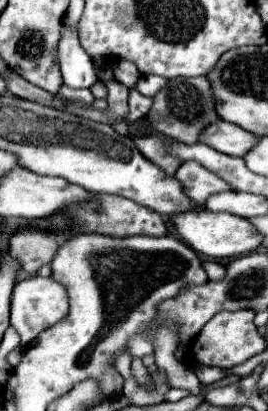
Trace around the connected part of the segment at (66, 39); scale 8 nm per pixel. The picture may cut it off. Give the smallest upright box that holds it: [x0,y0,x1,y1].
[57,17,99,89]

